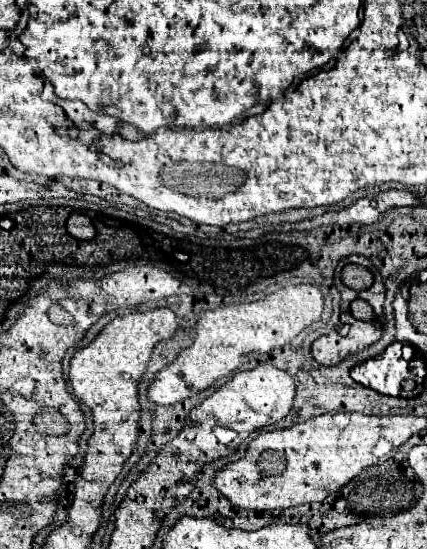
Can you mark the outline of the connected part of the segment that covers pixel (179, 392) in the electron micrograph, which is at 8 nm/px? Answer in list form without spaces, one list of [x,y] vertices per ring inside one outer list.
[[[298,284],[280,288],[274,294],[256,302],[230,304],[218,310],[202,312],[194,334],[194,344],[182,350],[172,364],[156,374],[154,382],[150,384],[148,398],[156,404],[168,406],[184,402],[186,398],[212,388],[220,378],[236,372],[244,362],[288,344],[304,328],[318,322],[322,318],[322,310],[322,292],[312,284]]]

